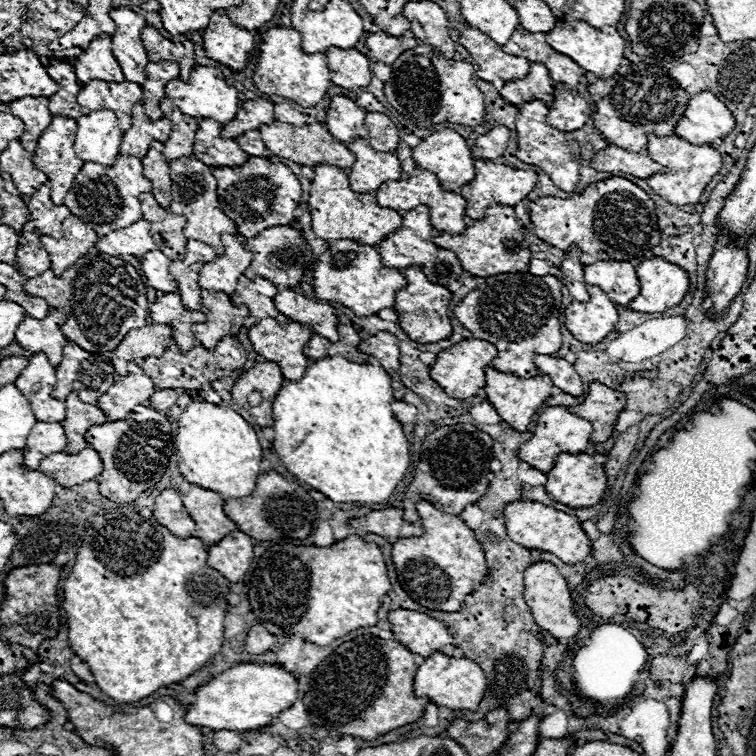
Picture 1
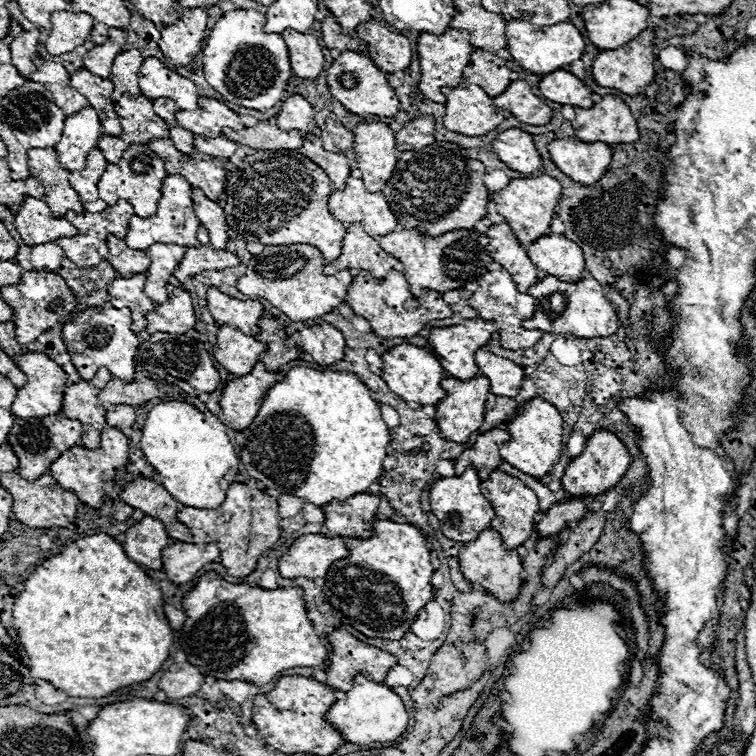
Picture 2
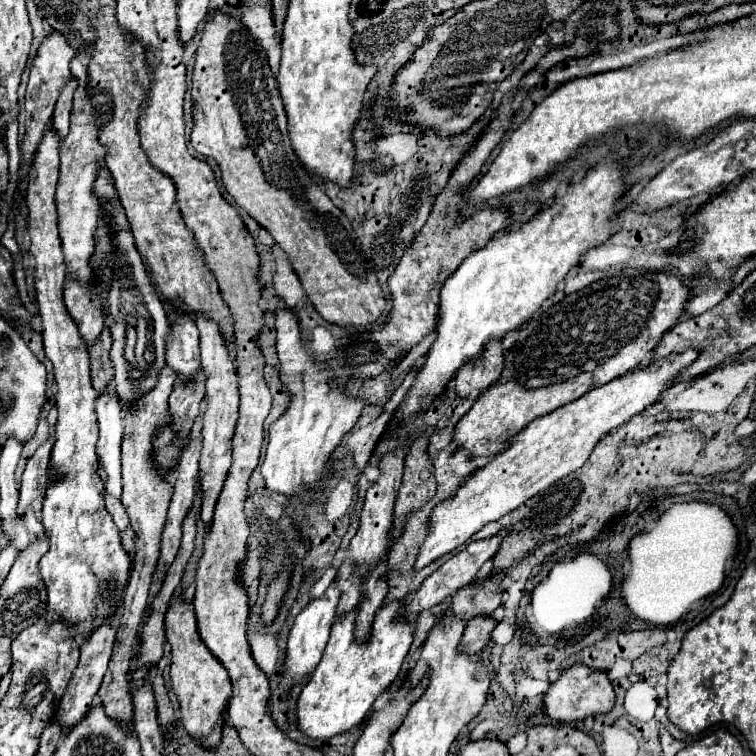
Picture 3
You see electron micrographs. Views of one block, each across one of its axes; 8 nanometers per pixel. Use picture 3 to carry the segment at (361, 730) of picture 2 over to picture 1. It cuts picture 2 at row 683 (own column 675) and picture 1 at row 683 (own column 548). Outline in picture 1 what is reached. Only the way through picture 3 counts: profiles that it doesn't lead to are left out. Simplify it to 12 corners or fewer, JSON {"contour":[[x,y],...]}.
{"contour":[[430,654],[414,694],[436,706],[476,712],[486,690],[468,658]]}

